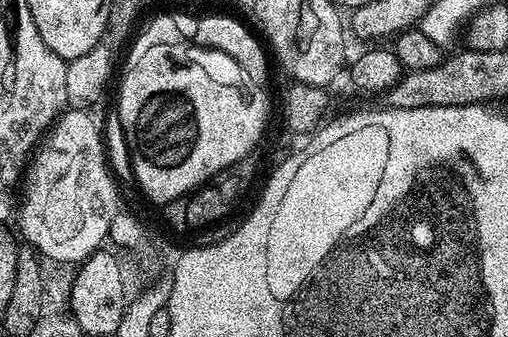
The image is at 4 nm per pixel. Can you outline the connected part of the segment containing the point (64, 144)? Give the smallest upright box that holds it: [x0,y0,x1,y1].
[16,110,120,266]

